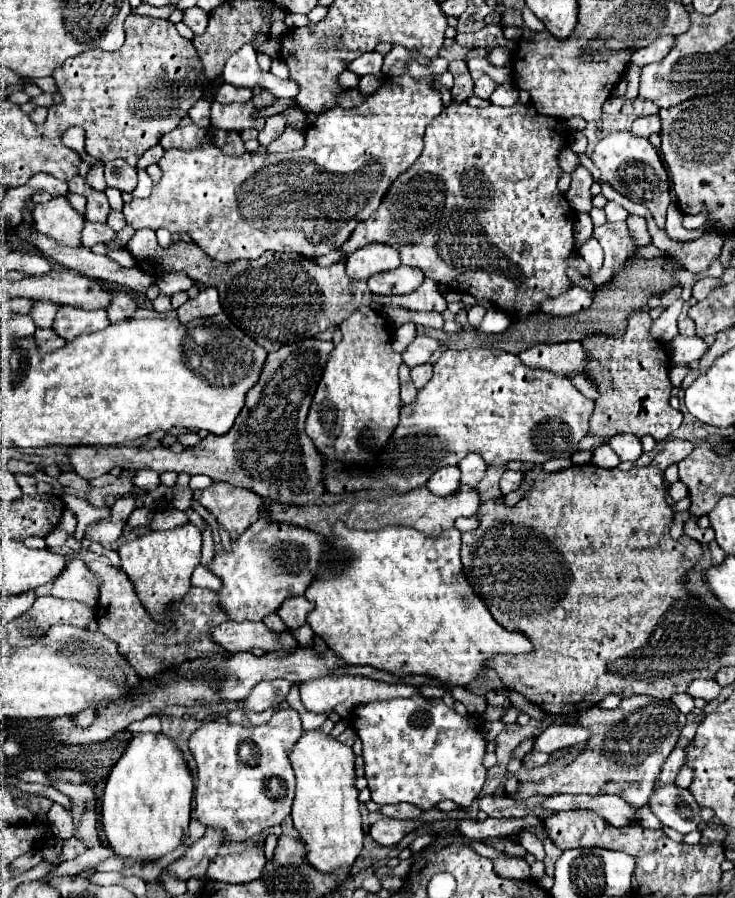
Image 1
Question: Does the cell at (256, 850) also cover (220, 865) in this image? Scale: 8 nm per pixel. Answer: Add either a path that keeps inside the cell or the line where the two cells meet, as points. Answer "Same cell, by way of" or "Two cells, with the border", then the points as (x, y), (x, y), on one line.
Same cell, by way of (222, 867)

